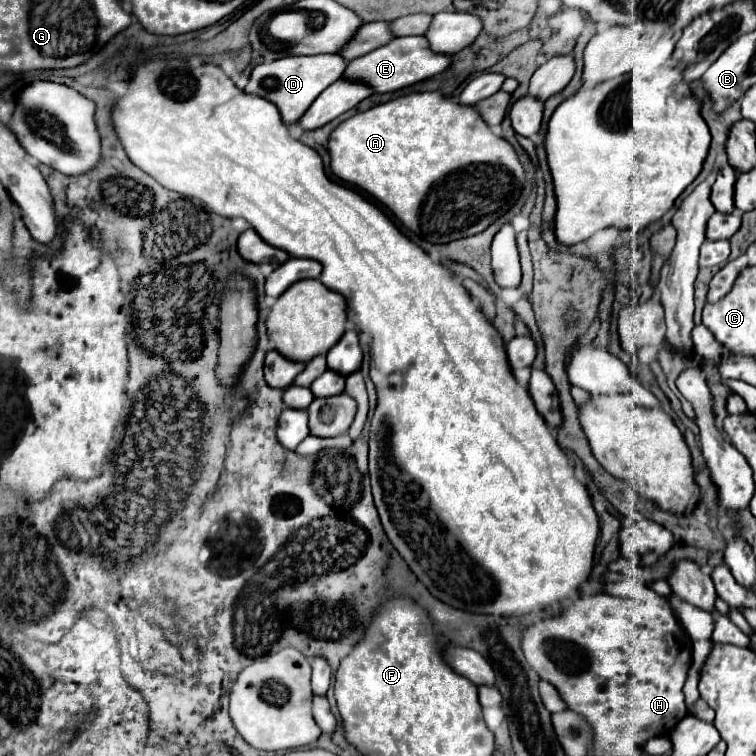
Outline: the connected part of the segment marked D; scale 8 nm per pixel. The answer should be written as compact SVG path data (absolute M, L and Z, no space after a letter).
M339 54L285 56L285 58L279 58L273 62L261 62L251 70L249 84L245 86L245 92L273 102L281 114L281 120L285 124L293 124L303 116L303 112L307 112L311 102L327 86L331 86L331 82L341 78L345 66L347 66L347 60L343 60L343 56L339 56Z

